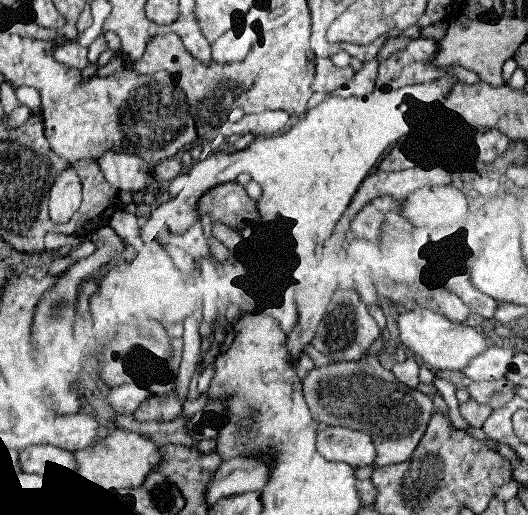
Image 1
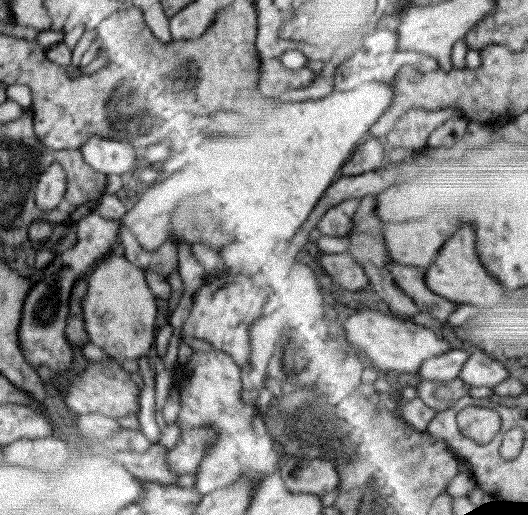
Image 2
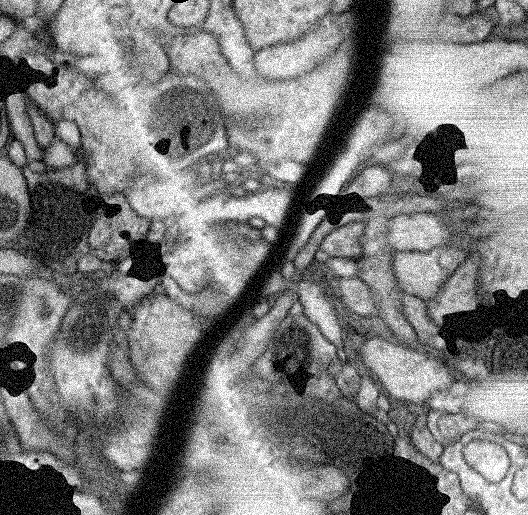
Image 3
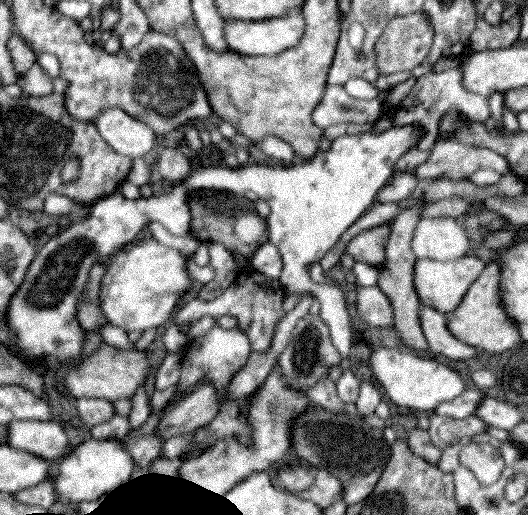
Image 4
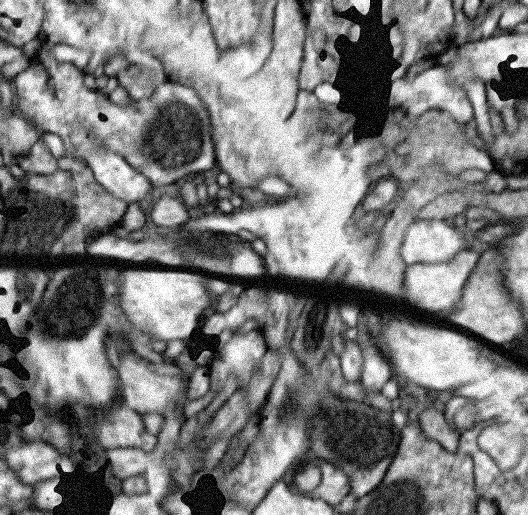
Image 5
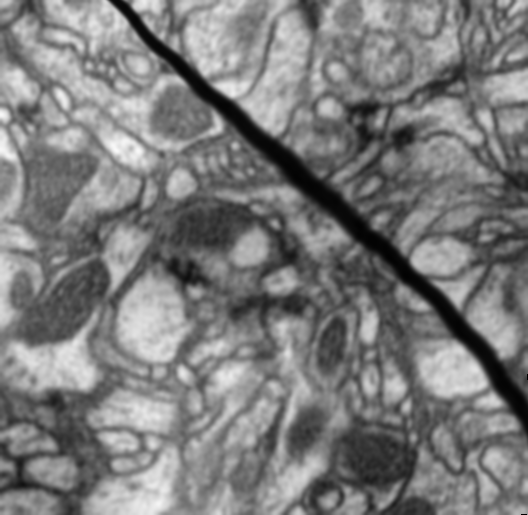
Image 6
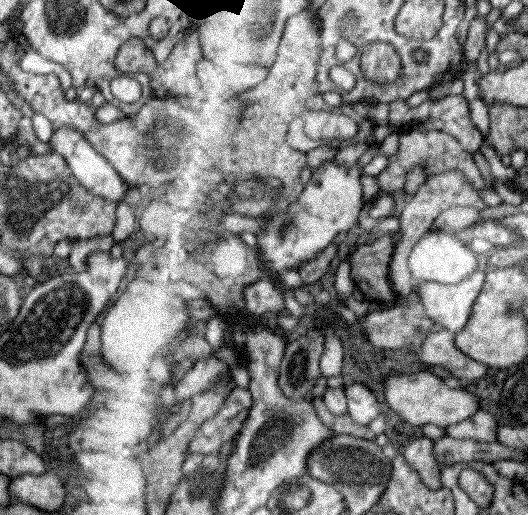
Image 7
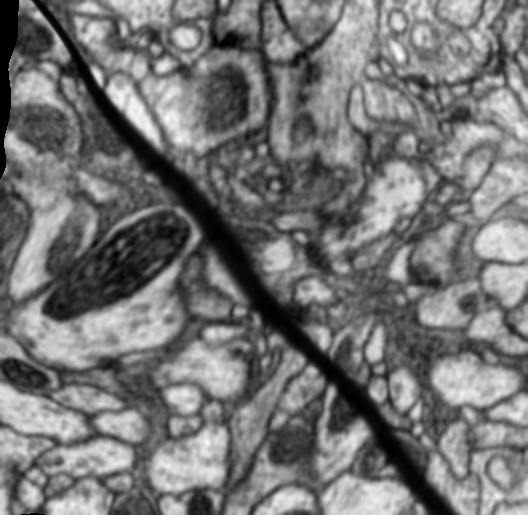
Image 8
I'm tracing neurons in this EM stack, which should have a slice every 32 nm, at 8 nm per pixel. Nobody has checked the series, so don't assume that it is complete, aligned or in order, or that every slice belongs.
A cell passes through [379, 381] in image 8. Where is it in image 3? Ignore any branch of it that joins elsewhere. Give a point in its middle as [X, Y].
[349, 383]

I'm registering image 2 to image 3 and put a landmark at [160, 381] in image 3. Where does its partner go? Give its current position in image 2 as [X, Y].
[111, 341]

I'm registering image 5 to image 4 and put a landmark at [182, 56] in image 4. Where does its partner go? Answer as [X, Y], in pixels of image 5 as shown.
[195, 109]

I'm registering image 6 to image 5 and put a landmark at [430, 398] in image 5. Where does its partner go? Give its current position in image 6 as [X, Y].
[440, 414]

